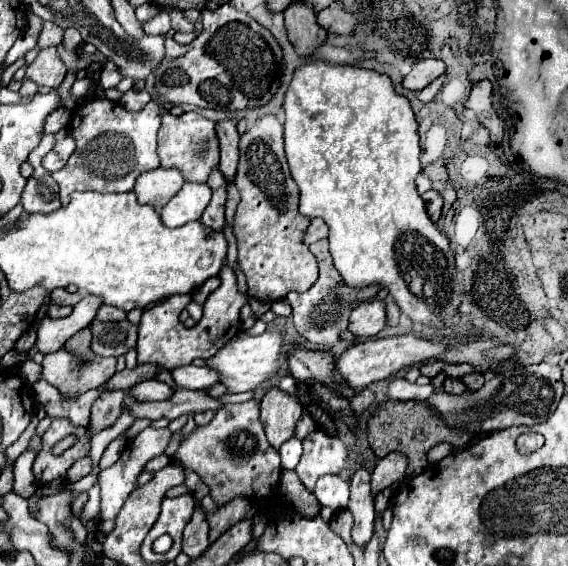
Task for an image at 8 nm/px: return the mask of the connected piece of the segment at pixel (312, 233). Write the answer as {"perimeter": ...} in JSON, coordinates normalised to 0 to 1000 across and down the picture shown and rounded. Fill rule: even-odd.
{"perimeter":[[[551,385],[551,389],[548,389],[548,396],[544,396],[544,403],[537,406],[533,428],[544,435],[544,431],[551,431],[551,428],[565,424],[565,420],[576,420],[576,413],[579,413],[576,396],[572,396],[565,385]]]}

